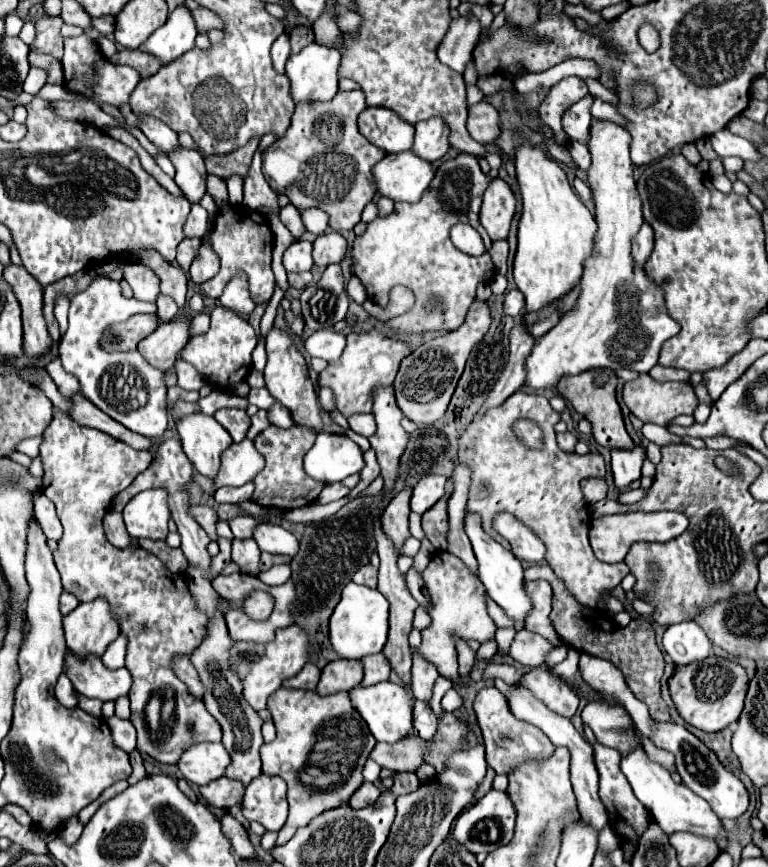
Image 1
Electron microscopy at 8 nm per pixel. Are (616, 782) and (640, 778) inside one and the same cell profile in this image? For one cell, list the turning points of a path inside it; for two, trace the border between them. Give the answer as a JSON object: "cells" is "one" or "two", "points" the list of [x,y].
{"cells":"two","points":[[622,755],[620,761],[621,772],[630,781],[637,800],[651,813],[653,822]]}

